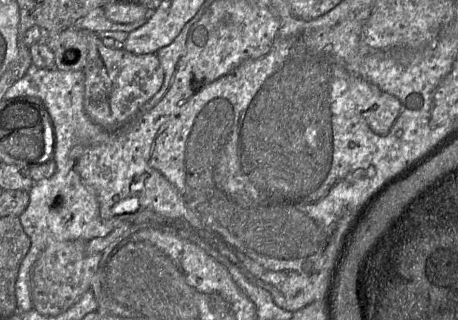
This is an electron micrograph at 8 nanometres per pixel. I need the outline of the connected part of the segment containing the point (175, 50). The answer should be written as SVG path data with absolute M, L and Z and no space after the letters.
M189 20L169 45L162 47L155 53L164 71L164 81L159 91L141 107L141 113L154 107L168 91L173 80L177 63L184 55L189 31L194 24L192 20Z

